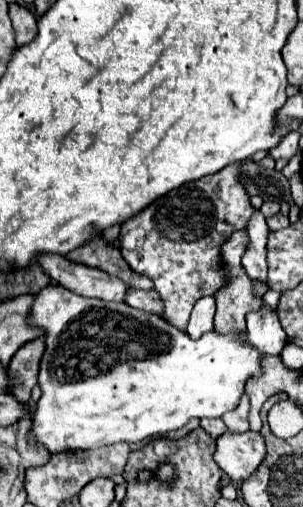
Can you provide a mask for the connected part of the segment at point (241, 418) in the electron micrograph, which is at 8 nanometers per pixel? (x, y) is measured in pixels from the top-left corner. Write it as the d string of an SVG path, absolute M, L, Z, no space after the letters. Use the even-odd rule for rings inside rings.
M243 395L243 401L239 403L239 407L231 413L223 415L223 423L227 425L229 431L247 431L249 429L249 421L247 421L247 413L249 413L249 405L247 405L247 395Z

